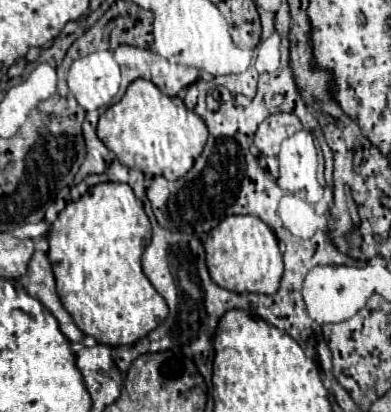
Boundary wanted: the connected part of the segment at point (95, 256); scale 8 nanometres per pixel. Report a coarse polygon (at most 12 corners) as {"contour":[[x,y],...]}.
{"contour":[[101,183],[49,229],[57,293],[77,327],[131,345],[165,299],[127,183]]}

